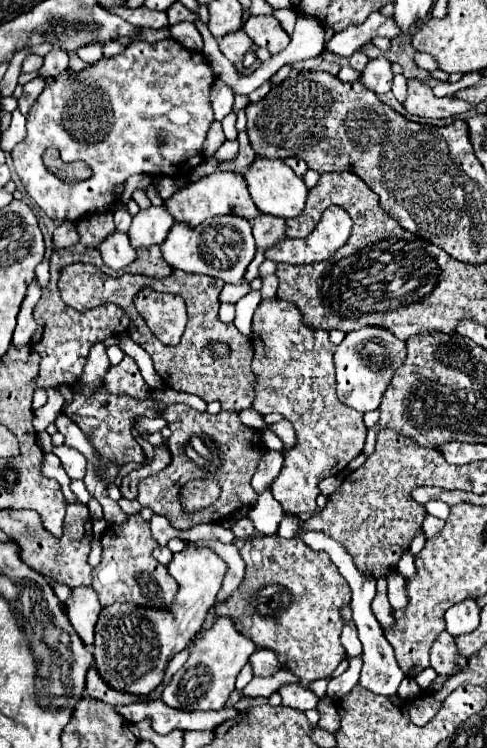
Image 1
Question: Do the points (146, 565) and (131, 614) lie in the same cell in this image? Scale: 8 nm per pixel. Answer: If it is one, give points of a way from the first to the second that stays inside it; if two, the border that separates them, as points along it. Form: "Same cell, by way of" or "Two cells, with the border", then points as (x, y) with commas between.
Two cells, with the border (102, 607), (108, 607), (118, 602), (131, 602), (140, 606), (168, 608), (175, 600), (178, 585), (168, 572), (167, 566)

